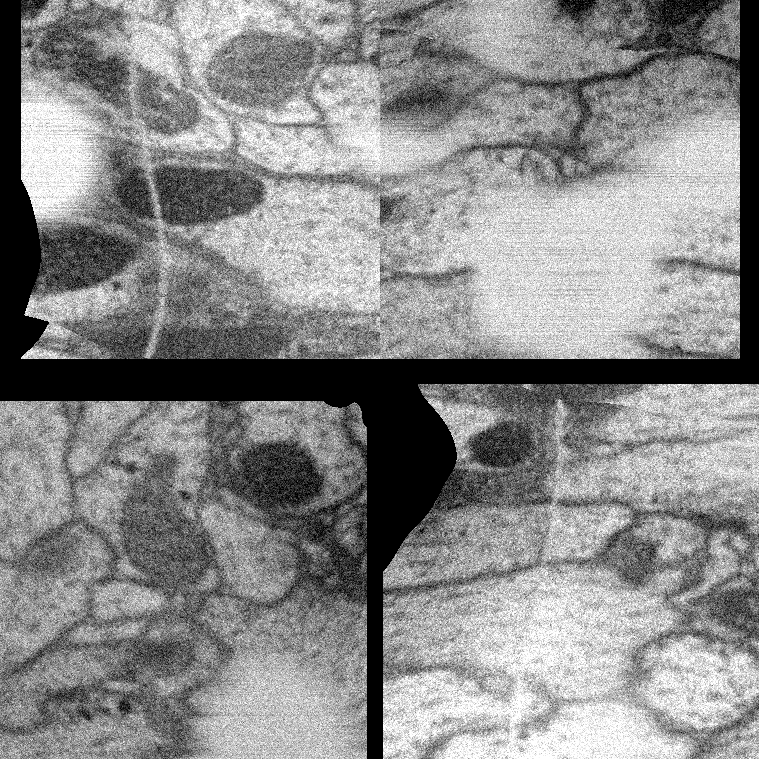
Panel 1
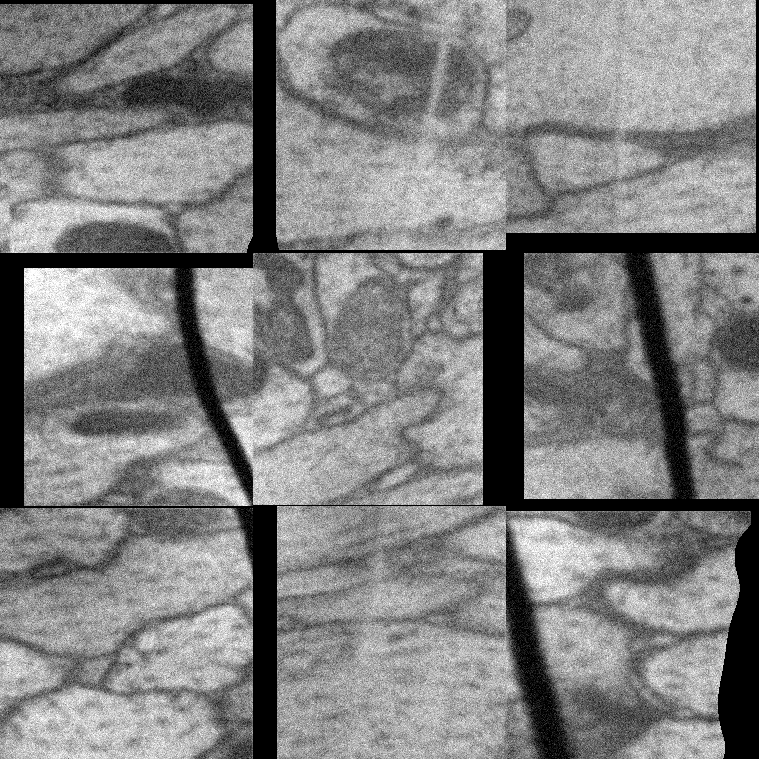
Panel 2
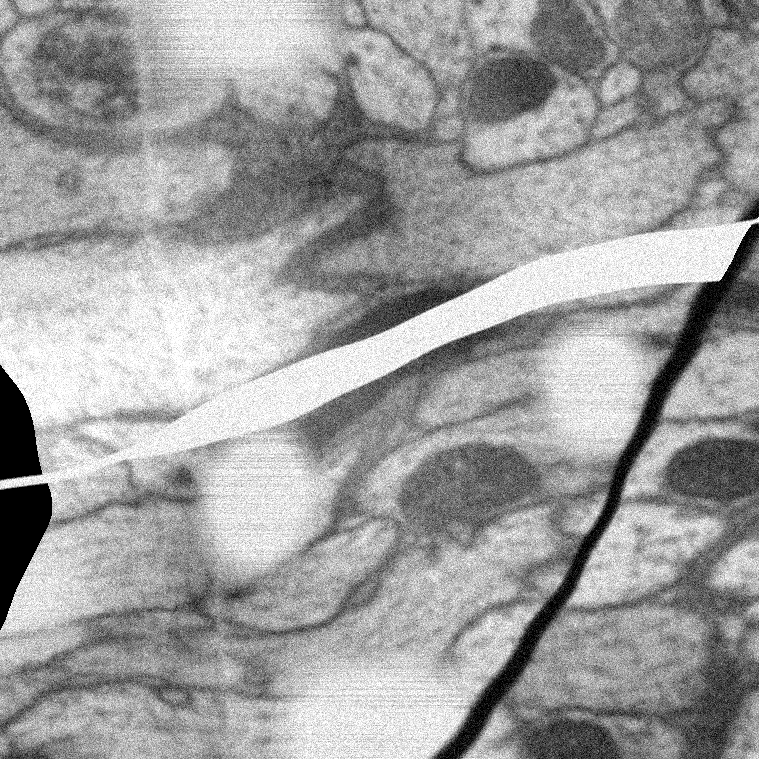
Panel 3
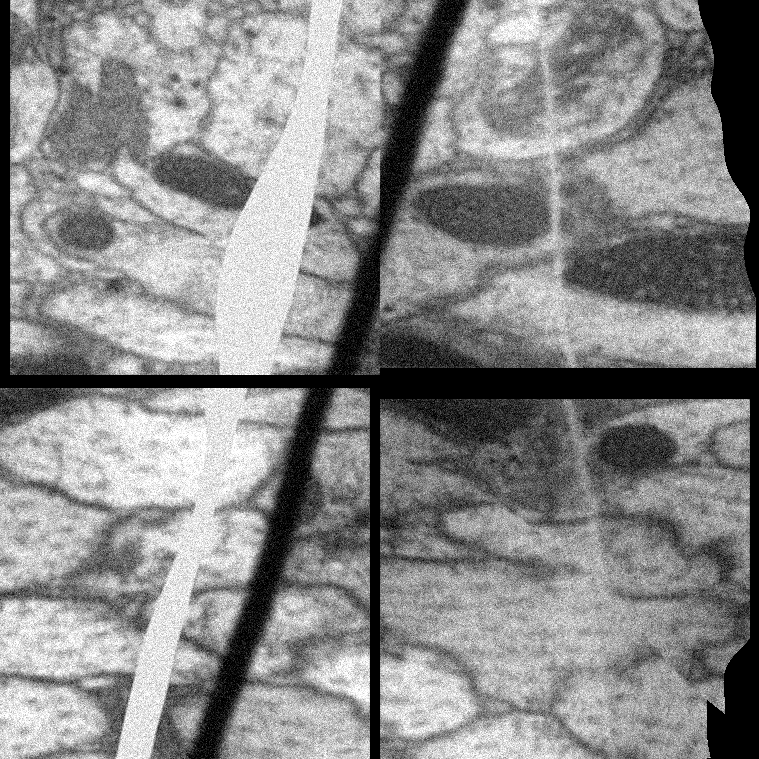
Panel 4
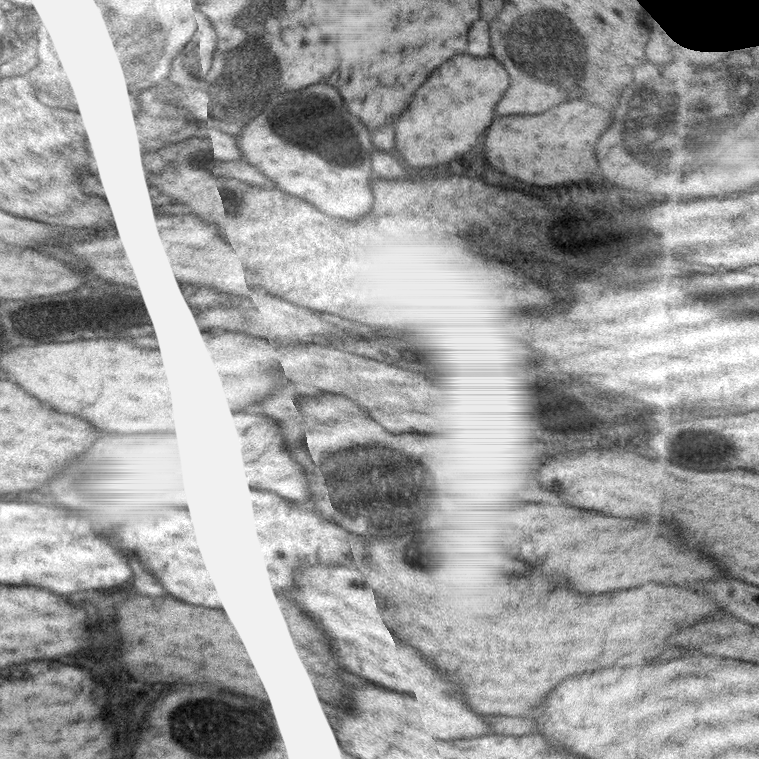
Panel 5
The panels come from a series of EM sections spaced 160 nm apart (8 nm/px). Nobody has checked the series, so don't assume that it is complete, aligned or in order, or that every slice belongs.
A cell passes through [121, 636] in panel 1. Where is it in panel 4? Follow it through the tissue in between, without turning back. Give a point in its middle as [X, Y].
[123, 210]

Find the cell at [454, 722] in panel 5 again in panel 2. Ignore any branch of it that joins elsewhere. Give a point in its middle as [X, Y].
[211, 650]

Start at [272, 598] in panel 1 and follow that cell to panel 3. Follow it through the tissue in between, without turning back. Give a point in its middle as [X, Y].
[650, 6]

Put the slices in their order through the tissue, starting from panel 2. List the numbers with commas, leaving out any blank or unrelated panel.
2, 3, 5, 4, 1

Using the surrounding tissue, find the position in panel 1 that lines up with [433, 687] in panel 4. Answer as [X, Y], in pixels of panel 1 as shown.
[717, 676]

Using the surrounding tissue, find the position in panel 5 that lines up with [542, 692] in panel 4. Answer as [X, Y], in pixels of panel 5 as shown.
[570, 704]

